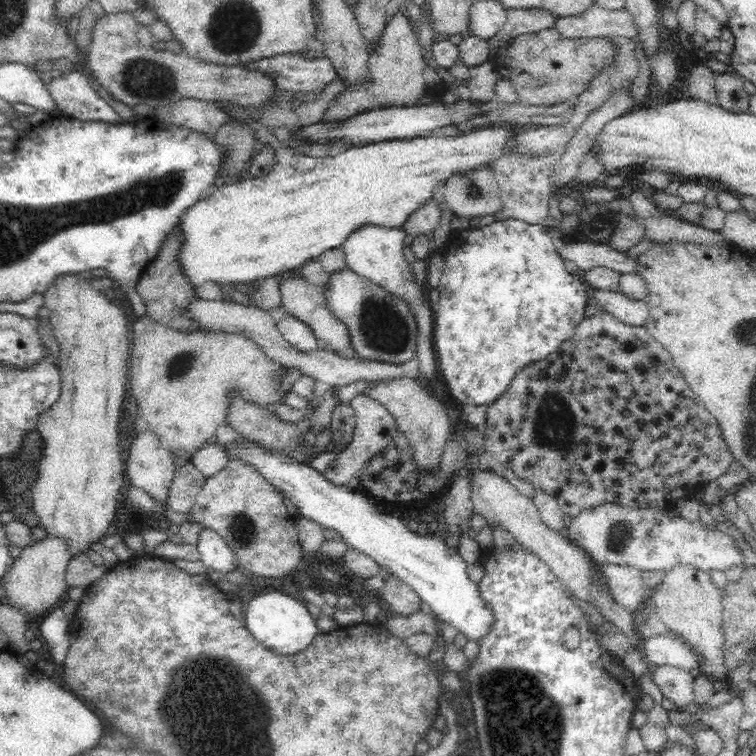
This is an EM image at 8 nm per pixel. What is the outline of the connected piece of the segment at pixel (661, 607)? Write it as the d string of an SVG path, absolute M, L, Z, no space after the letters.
M676 566L665 573L664 580L649 591L646 611L650 626L670 636L677 636L700 658L704 676L720 688L726 688L729 670L725 665L723 604L721 594L709 574L692 566Z

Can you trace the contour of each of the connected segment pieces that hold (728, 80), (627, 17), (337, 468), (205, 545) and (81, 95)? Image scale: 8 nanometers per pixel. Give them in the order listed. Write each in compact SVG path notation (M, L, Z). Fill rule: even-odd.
M726 72L715 75L718 103L724 110L731 113L748 111L750 95L742 83L742 77L738 73Z
M598 4L582 14L560 17L554 27L562 36L572 39L626 37L635 40L640 32L631 12L625 8L611 11Z
M360 394L350 401L350 405L354 409L356 417L352 441L340 451L335 465L321 472L332 484L337 484L338 486L346 486L350 478L366 462L369 462L370 459L385 448L394 447L394 438L399 434L394 418L378 401Z
M200 528L196 548L200 560L211 571L231 572L237 568L234 553L230 550L226 541L211 528Z
M80 71L67 72L55 78L47 87L58 115L86 122L118 122L116 111L102 100L89 82L88 76Z

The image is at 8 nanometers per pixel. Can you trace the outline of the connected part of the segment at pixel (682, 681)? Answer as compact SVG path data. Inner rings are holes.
M662 665L650 672L650 676L652 682L658 686L666 707L681 712L695 704L694 678L689 672L672 665Z

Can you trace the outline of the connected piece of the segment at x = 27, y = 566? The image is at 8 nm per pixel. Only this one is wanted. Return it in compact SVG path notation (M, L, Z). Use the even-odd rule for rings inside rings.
M48 535L44 540L23 548L21 556L2 578L5 582L8 605L29 617L52 609L67 588L66 573L72 556L74 554L69 553L69 540L57 536Z

